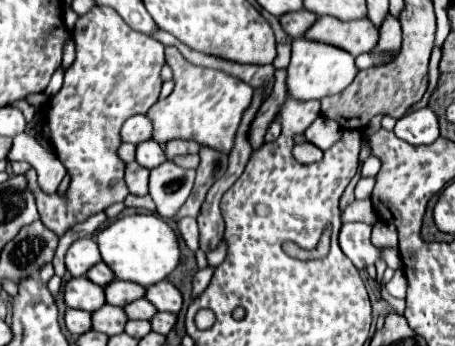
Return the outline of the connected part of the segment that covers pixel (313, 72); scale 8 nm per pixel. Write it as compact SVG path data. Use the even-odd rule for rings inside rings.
M298 38L292 42L292 60L286 68L286 86L288 96L294 100L322 100L326 96L342 92L358 74L358 68L354 64L354 58L346 54L344 50L338 50L334 46L310 42L306 38Z

